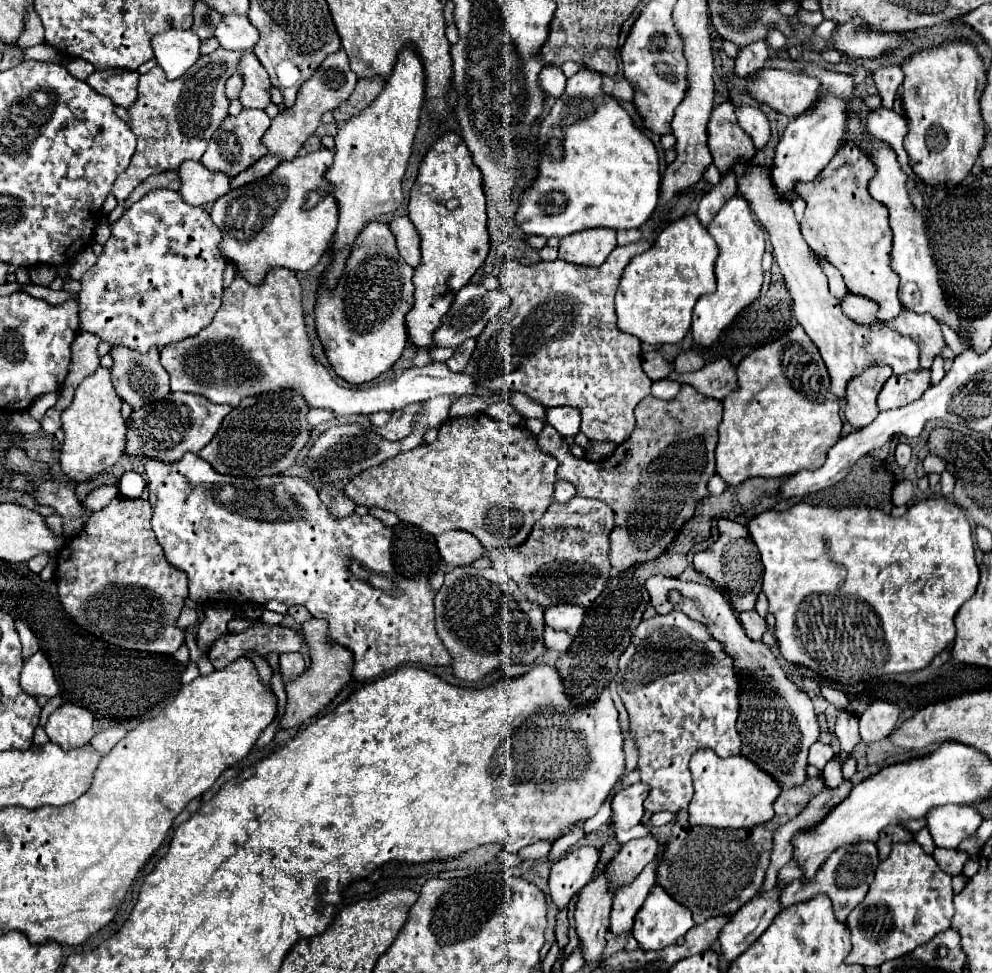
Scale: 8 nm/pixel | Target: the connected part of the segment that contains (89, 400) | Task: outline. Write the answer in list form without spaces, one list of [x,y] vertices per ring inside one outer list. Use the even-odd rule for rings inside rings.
[[[98,366],[94,374],[86,376],[80,382],[72,404],[62,412],[62,430],[66,438],[60,448],[60,462],[64,474],[72,476],[78,482],[84,482],[90,476],[104,472],[116,464],[126,444],[126,422],[122,418],[122,404],[124,400],[116,394],[110,368]]]

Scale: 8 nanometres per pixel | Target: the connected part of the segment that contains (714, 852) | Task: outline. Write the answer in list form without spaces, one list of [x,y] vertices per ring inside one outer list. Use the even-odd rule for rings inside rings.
[[[808,776],[804,784],[790,790],[782,790],[774,810],[776,816],[760,828],[748,832],[728,832],[724,828],[706,826],[684,826],[682,812],[676,814],[672,824],[672,836],[664,850],[664,860],[658,868],[656,882],[680,904],[692,910],[694,922],[702,924],[706,918],[718,914],[734,914],[746,902],[750,902],[762,888],[766,868],[770,864],[770,854],[774,846],[774,832],[786,822],[794,820],[806,804],[824,790],[824,776]]]

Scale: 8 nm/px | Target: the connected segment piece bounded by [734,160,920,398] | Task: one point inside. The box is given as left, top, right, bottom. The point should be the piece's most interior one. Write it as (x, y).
(846, 348)

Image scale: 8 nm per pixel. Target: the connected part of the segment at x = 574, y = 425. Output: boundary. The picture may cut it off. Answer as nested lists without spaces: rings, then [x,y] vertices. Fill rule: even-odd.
[[[572,406],[562,408],[548,408],[546,422],[560,434],[560,436],[574,436],[580,430],[580,412]]]

